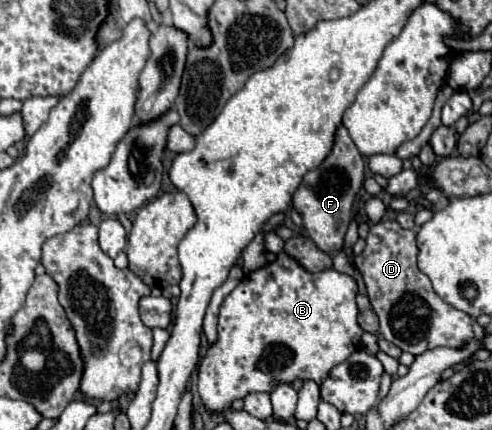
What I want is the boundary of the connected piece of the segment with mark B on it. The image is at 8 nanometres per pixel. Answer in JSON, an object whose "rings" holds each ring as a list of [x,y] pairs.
{"rings":[[[284,252],[278,254],[278,260],[272,262],[272,264],[266,264],[250,274],[246,274],[242,278],[242,282],[224,298],[222,306],[220,306],[220,318],[218,318],[218,340],[208,348],[206,356],[202,358],[200,366],[198,366],[198,394],[202,398],[202,404],[206,406],[206,410],[210,414],[222,414],[226,408],[230,408],[230,404],[236,400],[236,398],[244,398],[246,394],[250,392],[272,392],[274,386],[278,384],[284,384],[284,382],[292,382],[296,378],[300,380],[314,380],[316,384],[322,384],[322,380],[328,376],[330,368],[334,368],[336,364],[340,364],[342,360],[346,360],[352,352],[356,352],[360,348],[360,336],[362,336],[362,328],[358,326],[358,308],[356,308],[356,292],[358,292],[358,286],[356,282],[348,276],[348,274],[340,274],[336,270],[324,270],[324,272],[306,272],[296,260],[292,260],[290,256],[286,256]]]}

